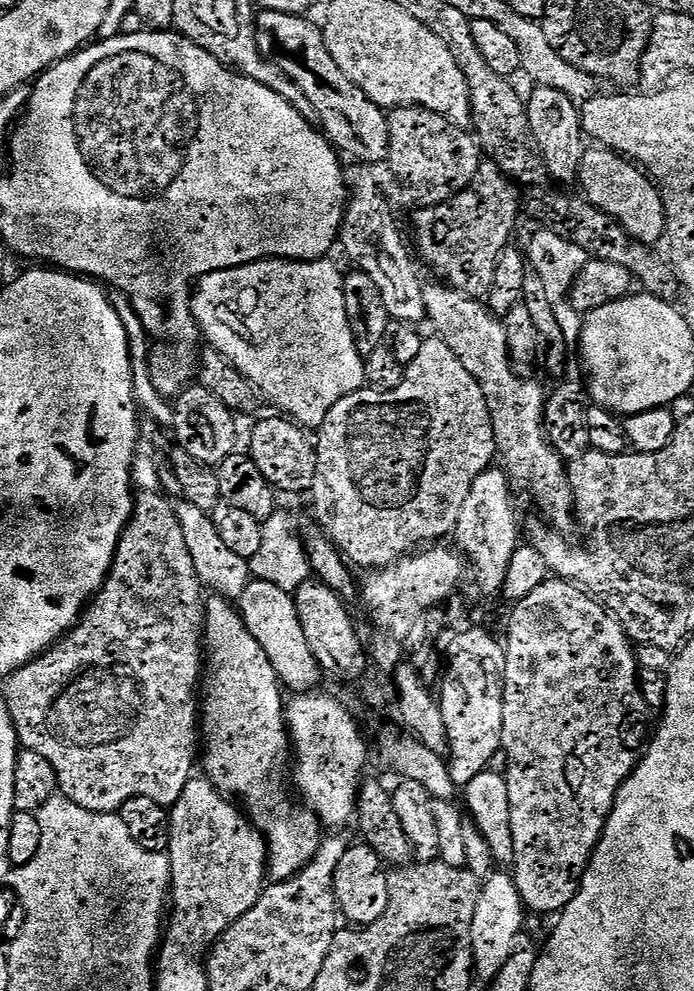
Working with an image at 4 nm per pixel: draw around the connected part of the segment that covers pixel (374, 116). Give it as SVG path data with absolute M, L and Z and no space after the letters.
M261 11L255 17L257 44L268 57L298 86L311 115L320 119L323 135L345 157L357 156L360 162L383 161L388 148L388 120L385 109L376 105L356 83L342 74L338 62L330 58L319 23L311 24L304 16L291 16L285 12Z

